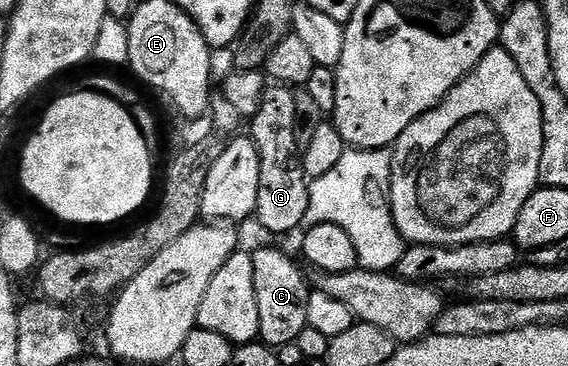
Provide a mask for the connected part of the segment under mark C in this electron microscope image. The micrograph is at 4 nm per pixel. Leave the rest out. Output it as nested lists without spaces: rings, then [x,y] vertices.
[[[260,248],[252,252],[254,262],[254,294],[258,298],[258,318],[260,319],[259,339],[268,347],[280,349],[288,343],[296,342],[298,334],[308,327],[306,302],[310,284],[304,281],[300,268],[284,252],[276,248]]]

